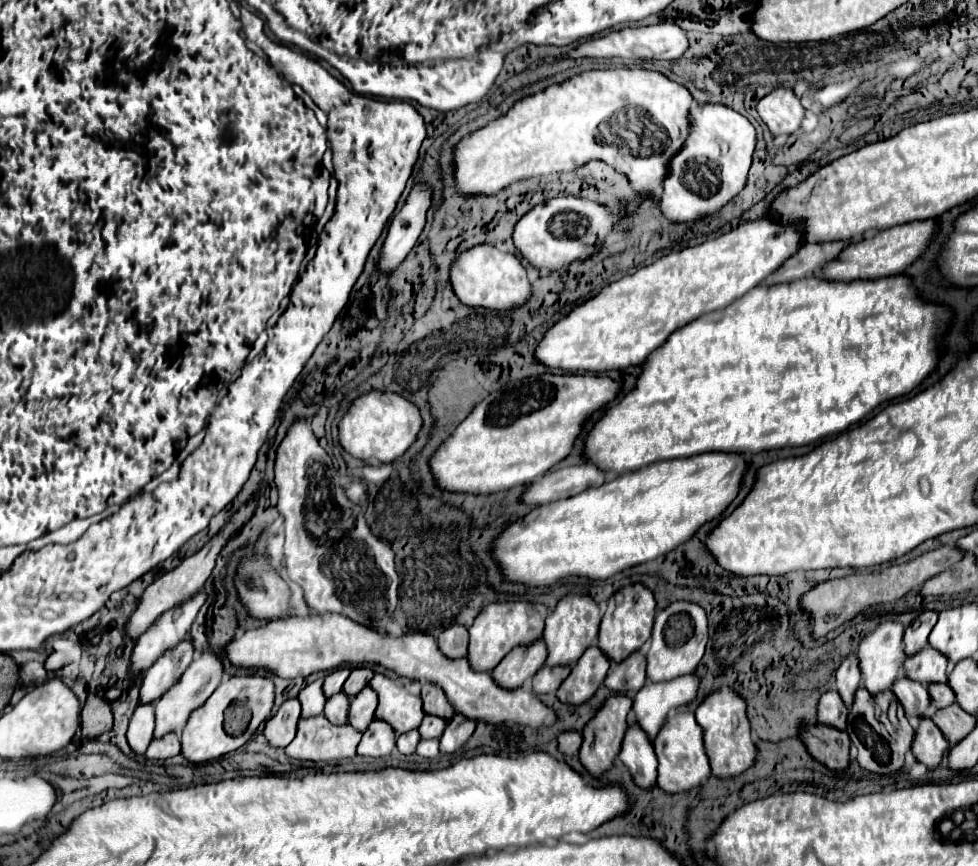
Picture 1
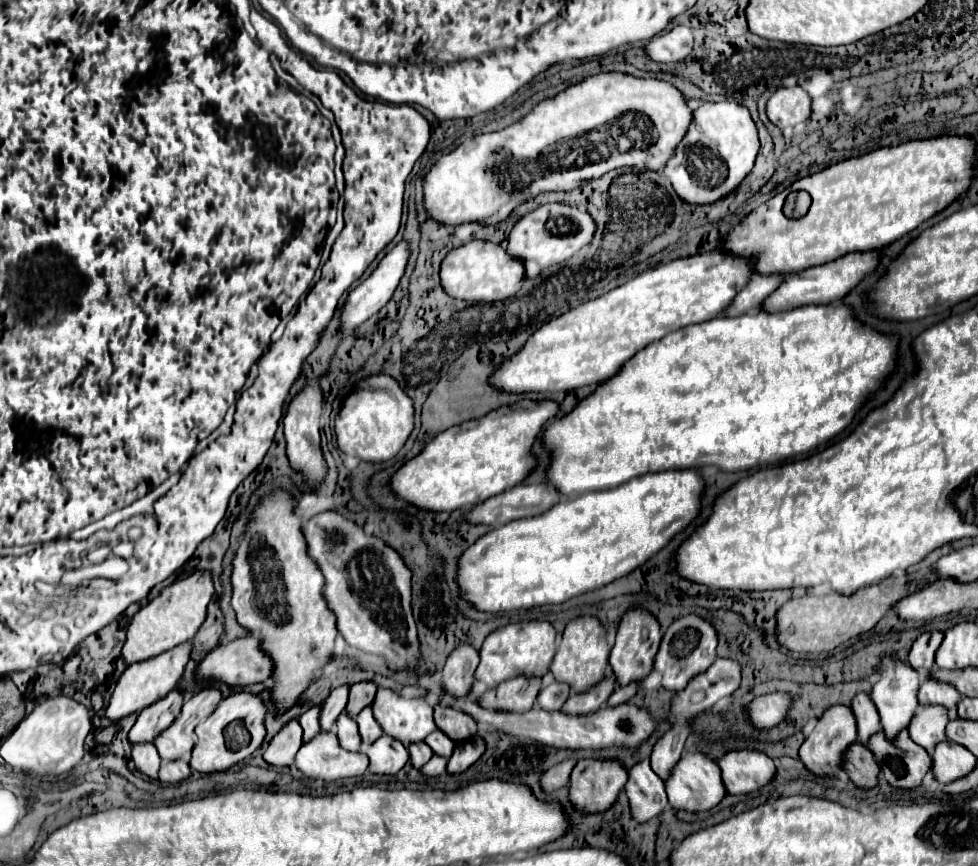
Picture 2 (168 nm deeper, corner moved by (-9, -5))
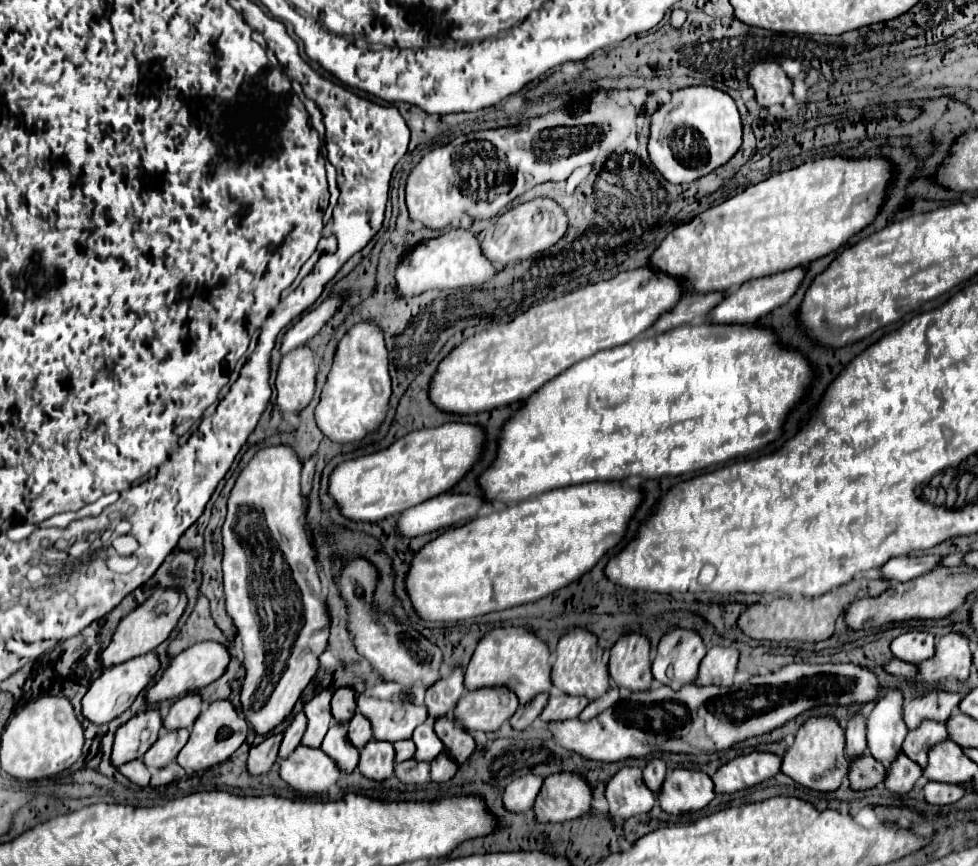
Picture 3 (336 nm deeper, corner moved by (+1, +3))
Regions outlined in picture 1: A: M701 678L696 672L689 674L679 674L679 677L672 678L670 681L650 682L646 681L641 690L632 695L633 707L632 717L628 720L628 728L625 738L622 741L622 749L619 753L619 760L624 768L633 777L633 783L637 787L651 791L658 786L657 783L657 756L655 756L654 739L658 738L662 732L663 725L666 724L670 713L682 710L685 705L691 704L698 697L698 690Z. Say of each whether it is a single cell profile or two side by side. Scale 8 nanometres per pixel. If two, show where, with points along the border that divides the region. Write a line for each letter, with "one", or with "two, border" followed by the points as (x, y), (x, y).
A: two, border (632, 718), (642, 730), (652, 742)

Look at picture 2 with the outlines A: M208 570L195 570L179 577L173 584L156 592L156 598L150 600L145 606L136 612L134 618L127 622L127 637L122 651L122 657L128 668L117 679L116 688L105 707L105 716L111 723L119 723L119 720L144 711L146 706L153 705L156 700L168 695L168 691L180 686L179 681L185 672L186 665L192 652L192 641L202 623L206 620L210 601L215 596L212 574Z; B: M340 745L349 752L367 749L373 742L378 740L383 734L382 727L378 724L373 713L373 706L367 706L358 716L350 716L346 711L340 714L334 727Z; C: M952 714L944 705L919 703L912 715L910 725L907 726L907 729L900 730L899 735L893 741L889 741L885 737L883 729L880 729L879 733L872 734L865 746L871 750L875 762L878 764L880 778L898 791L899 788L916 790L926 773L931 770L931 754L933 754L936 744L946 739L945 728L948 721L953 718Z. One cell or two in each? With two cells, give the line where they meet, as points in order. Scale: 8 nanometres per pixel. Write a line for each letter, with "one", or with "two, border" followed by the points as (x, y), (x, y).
A: two, border (190, 641), (186, 640), (146, 660), (136, 661), (129, 665)
B: two, border (355, 717), (359, 733), (362, 749)
C: two, border (907, 729), (906, 731), (909, 736), (930, 754)

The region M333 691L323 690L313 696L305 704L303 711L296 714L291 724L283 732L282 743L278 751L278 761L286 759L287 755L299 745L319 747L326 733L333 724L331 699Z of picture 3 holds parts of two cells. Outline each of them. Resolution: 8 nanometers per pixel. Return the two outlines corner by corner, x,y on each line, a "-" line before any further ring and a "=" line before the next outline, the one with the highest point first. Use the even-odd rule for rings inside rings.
323,690
303,707
304,715
307,718
307,727
300,745
319,747
326,737
326,733
333,724
331,713
331,699
333,691
=
304,711
296,714
291,724
283,732
282,743
278,751
278,761
286,759
287,755
294,751
295,747
300,745
307,727
307,718

